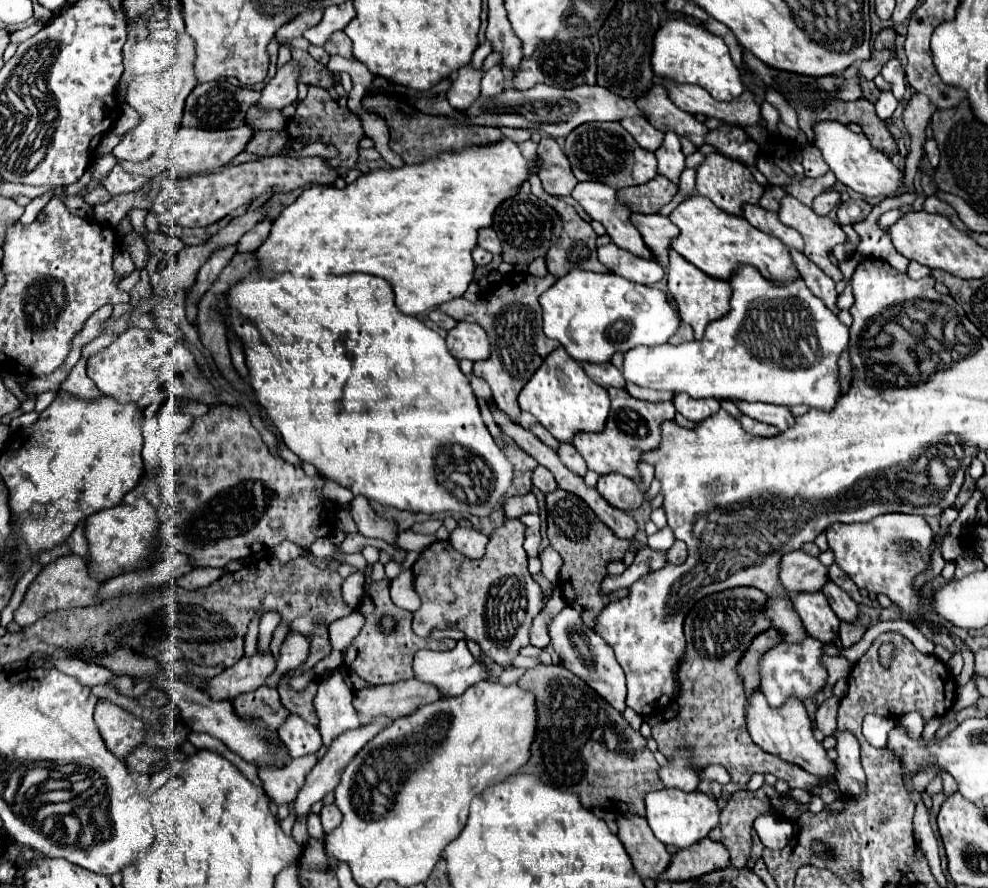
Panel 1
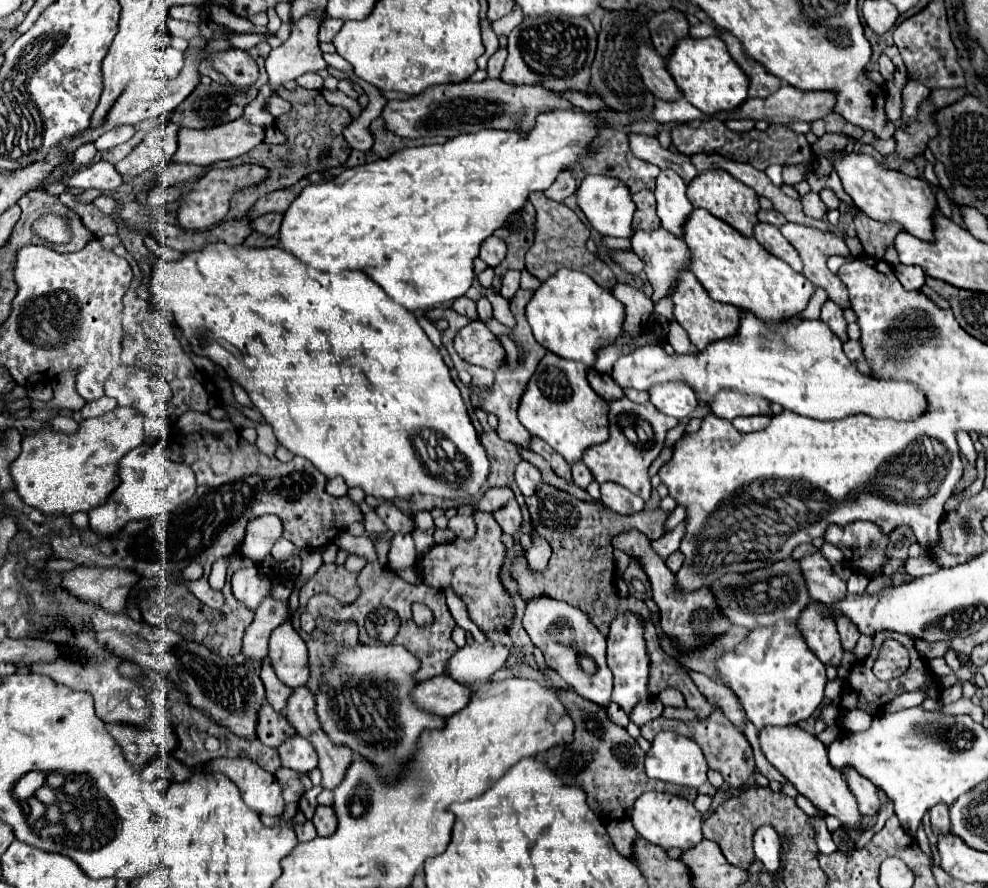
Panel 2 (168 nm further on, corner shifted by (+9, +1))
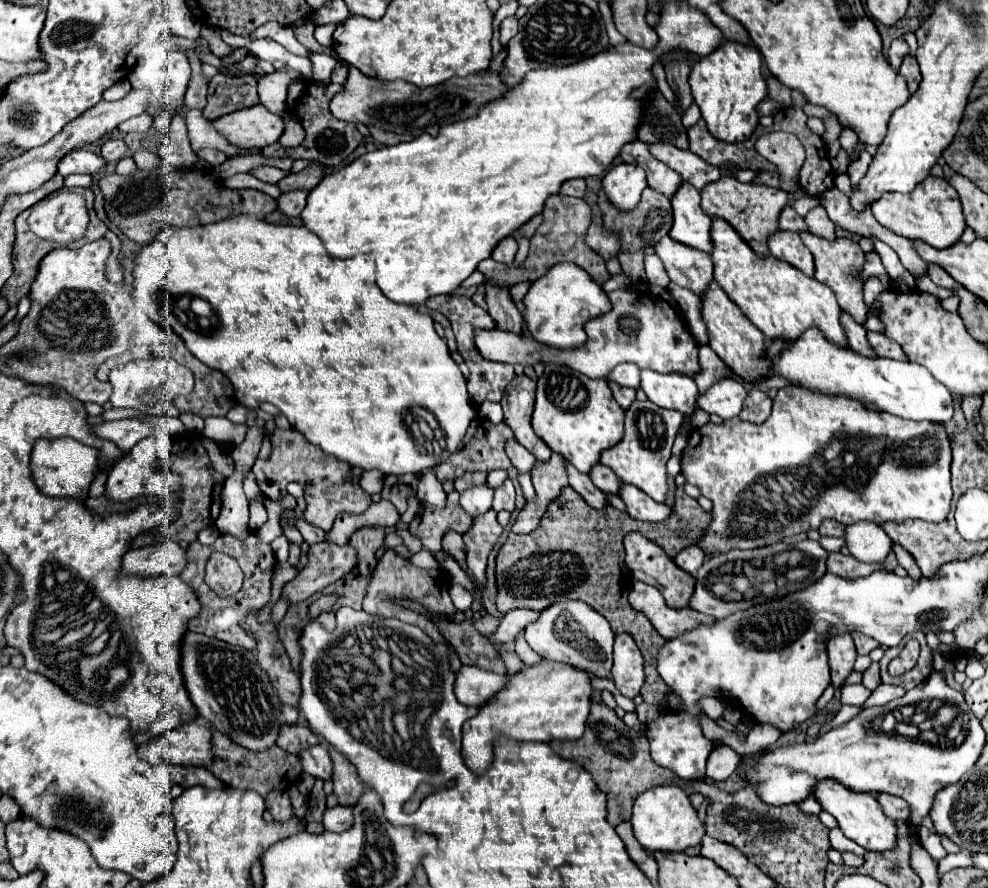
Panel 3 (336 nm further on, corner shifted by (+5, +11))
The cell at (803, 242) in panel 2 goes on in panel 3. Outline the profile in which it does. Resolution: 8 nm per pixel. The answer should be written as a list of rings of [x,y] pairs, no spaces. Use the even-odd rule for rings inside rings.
[[[802,232],[802,242],[808,246],[808,250],[814,254],[814,262],[816,262],[816,274],[814,278],[828,284],[828,288],[832,288],[832,292],[838,298],[838,304],[844,312],[848,312],[858,324],[864,324],[866,318],[870,316],[870,308],[866,306],[866,302],[862,300],[862,278],[860,278],[860,268],[864,266],[864,252],[858,246],[858,242],[850,240],[850,238],[836,238],[836,240],[824,240],[818,238],[810,232]]]

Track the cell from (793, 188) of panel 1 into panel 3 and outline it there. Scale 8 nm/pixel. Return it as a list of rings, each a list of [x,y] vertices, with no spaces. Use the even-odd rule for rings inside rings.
[[[822,206],[810,210],[804,220],[806,220],[808,230],[810,230],[812,234],[816,234],[816,236],[820,236],[820,238],[826,238],[826,240],[834,240],[834,238],[836,238],[836,236],[834,236],[834,228],[836,228],[836,226],[834,226],[834,222],[828,218],[828,214],[826,214],[826,210],[824,210]]]

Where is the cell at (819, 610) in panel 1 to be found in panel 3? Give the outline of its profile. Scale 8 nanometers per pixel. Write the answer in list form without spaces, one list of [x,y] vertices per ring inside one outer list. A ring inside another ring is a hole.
[[[850,634],[832,636],[828,640],[828,658],[830,658],[830,670],[832,670],[832,686],[842,688],[846,678],[854,670],[856,662],[856,648]]]

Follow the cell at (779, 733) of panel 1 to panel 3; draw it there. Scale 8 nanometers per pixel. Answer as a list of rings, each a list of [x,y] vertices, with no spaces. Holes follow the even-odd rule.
[[[820,780],[814,790],[814,796],[822,804],[822,808],[838,820],[840,830],[846,838],[872,852],[886,852],[896,848],[896,822],[882,812],[882,806],[874,794],[858,794],[844,788],[836,780]]]

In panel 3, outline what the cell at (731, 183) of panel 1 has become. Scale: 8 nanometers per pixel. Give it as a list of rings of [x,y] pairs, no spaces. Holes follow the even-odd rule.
[[[722,176],[722,180],[708,184],[702,192],[702,210],[710,218],[722,218],[726,220],[740,236],[742,240],[754,248],[754,252],[764,258],[768,256],[768,236],[772,232],[780,230],[778,218],[782,208],[786,206],[788,194],[778,188],[768,188],[768,186],[758,186],[758,184],[742,184],[732,176]]]

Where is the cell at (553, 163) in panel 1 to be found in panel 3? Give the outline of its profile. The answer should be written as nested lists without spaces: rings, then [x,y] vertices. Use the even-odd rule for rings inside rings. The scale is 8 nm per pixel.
[[[582,178],[576,180],[568,180],[562,184],[562,194],[564,196],[576,196],[576,198],[584,198],[586,194],[586,182]]]

